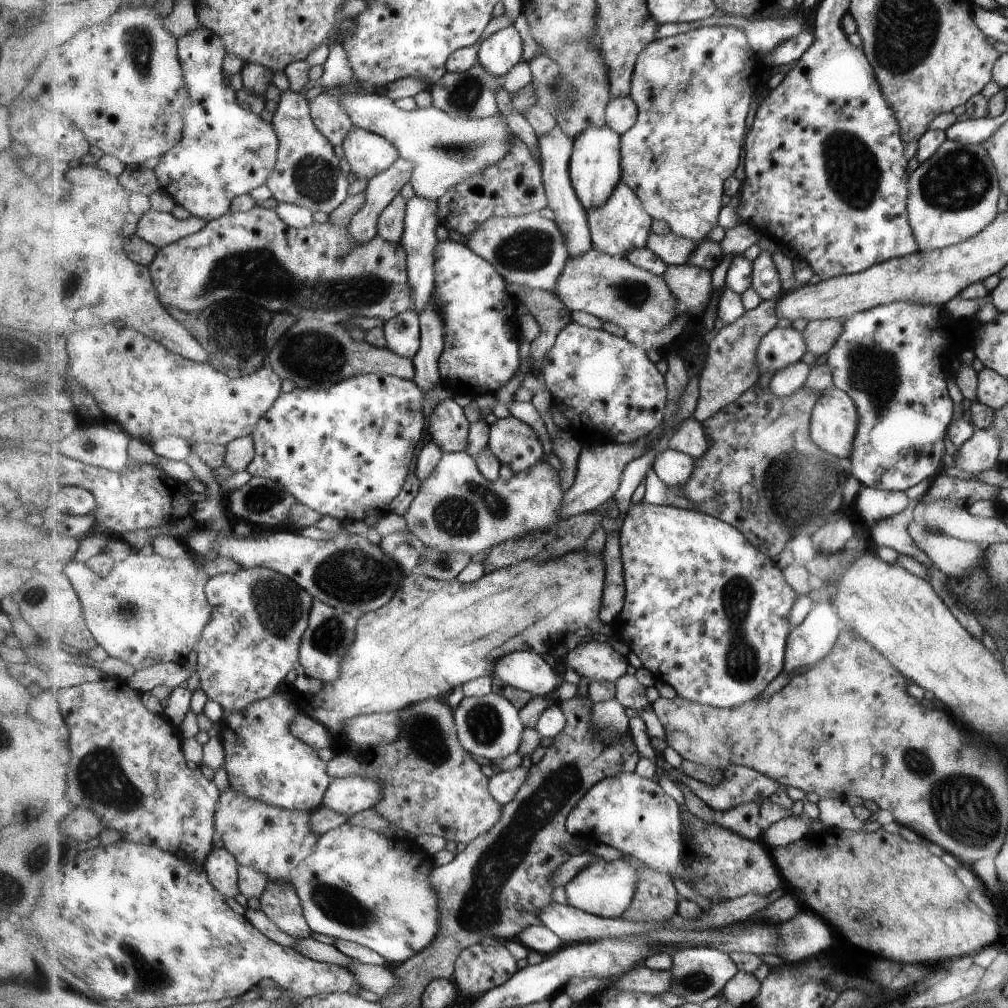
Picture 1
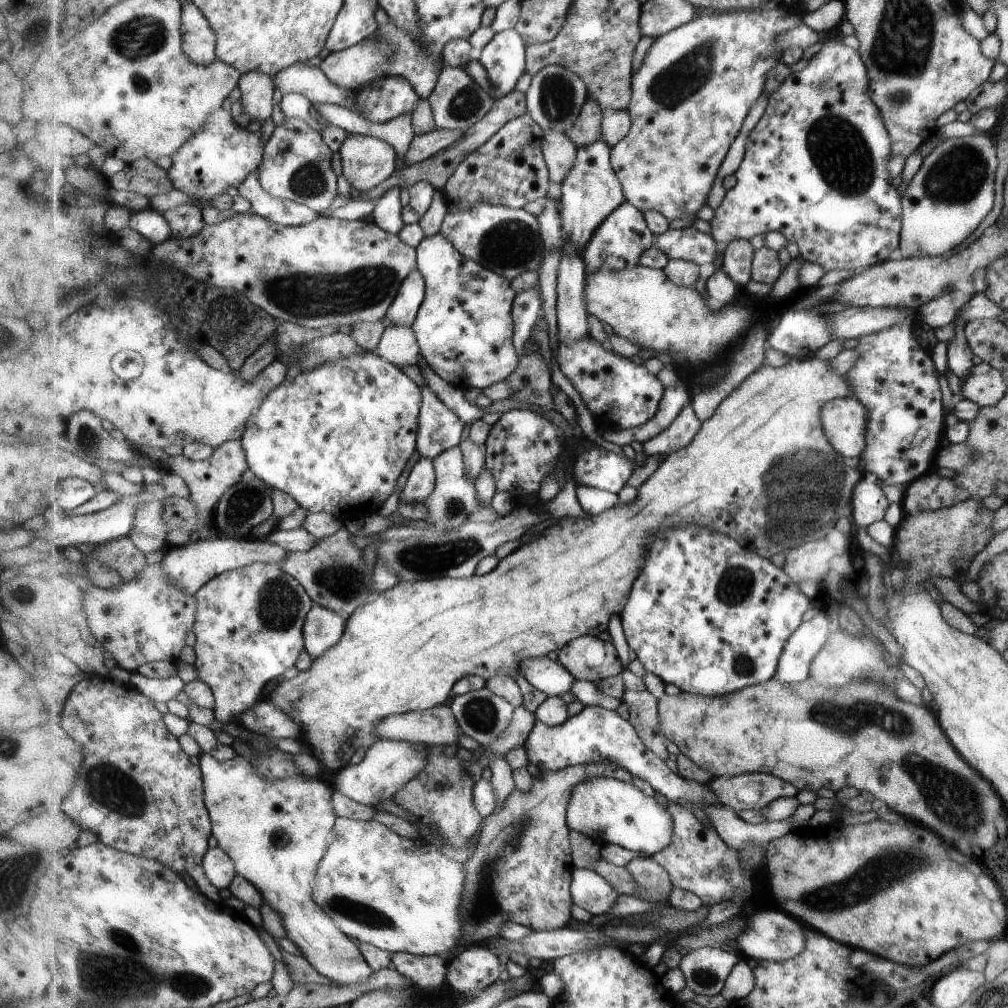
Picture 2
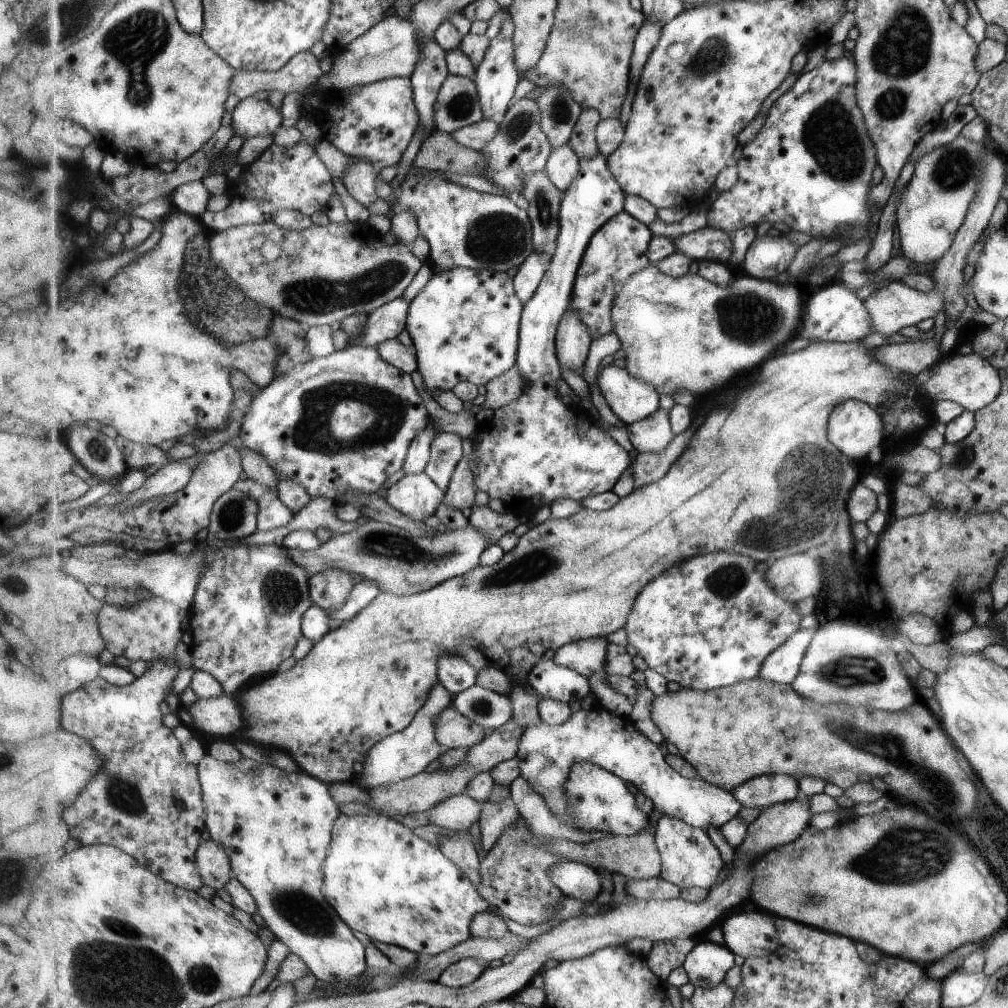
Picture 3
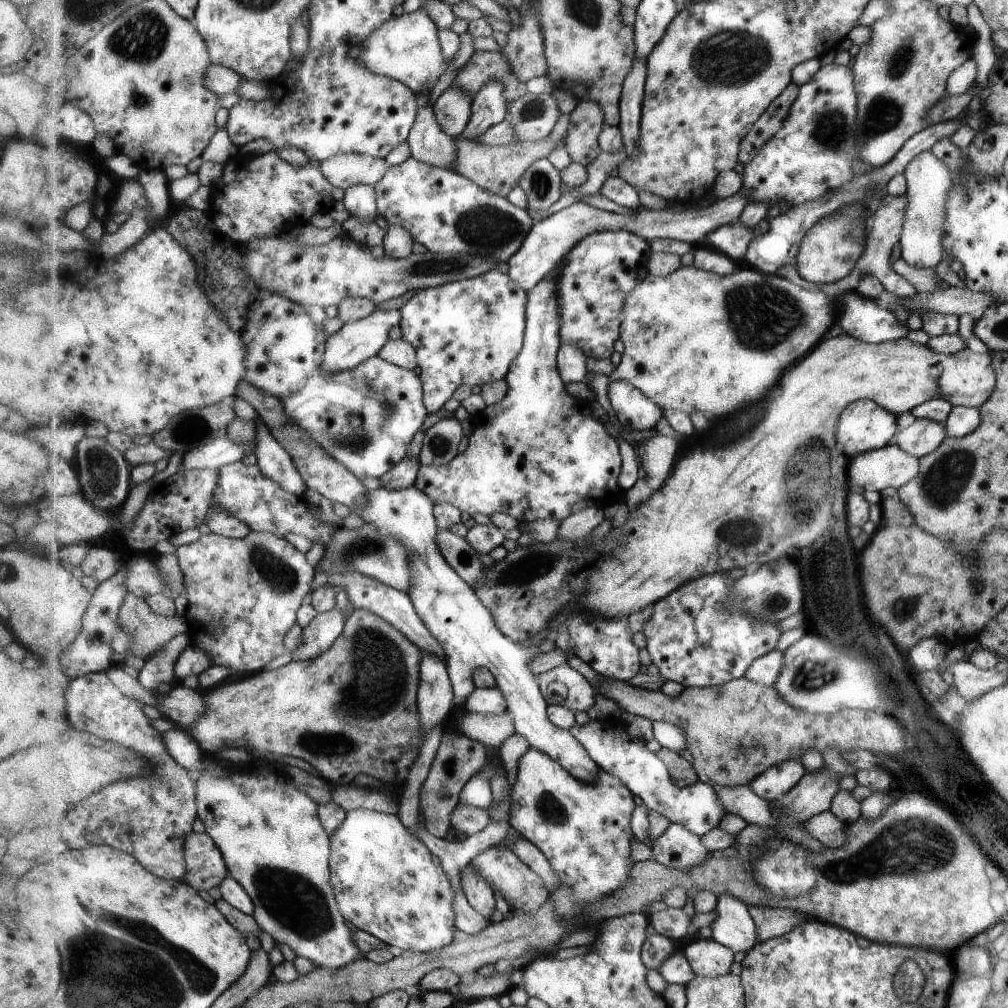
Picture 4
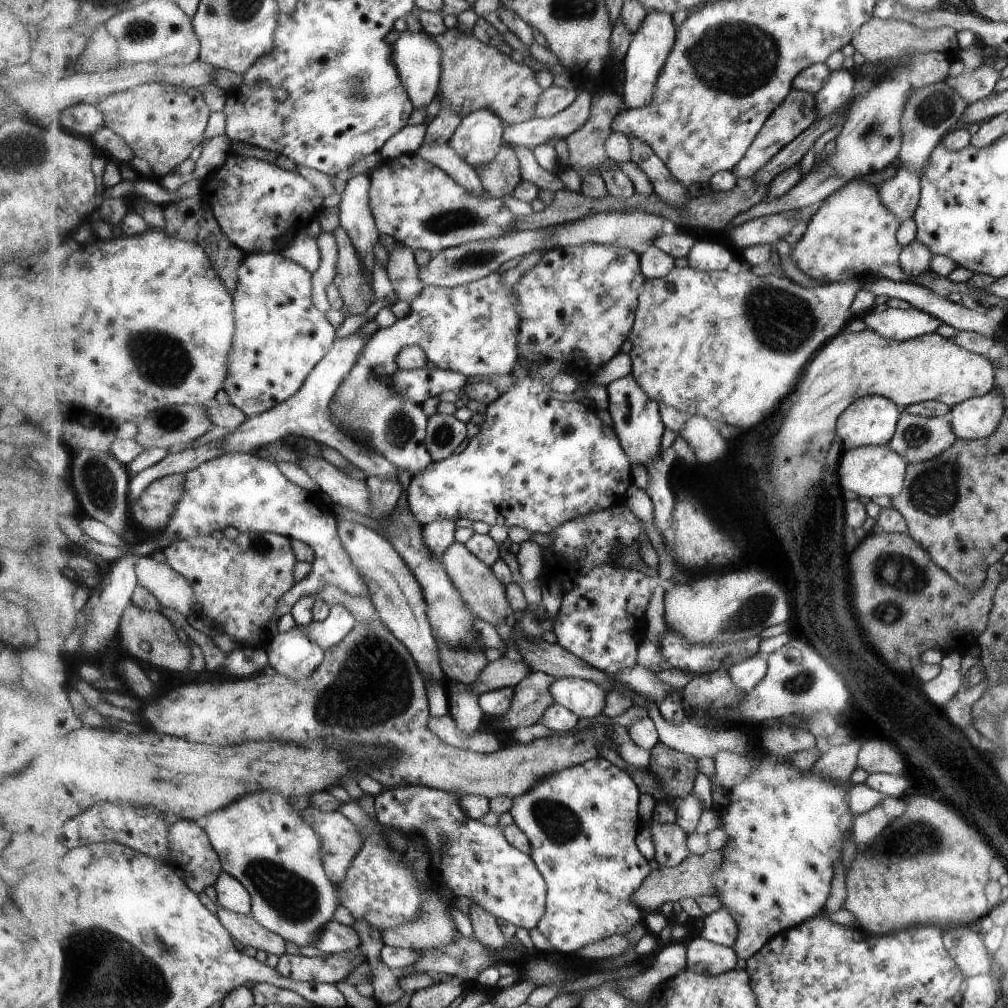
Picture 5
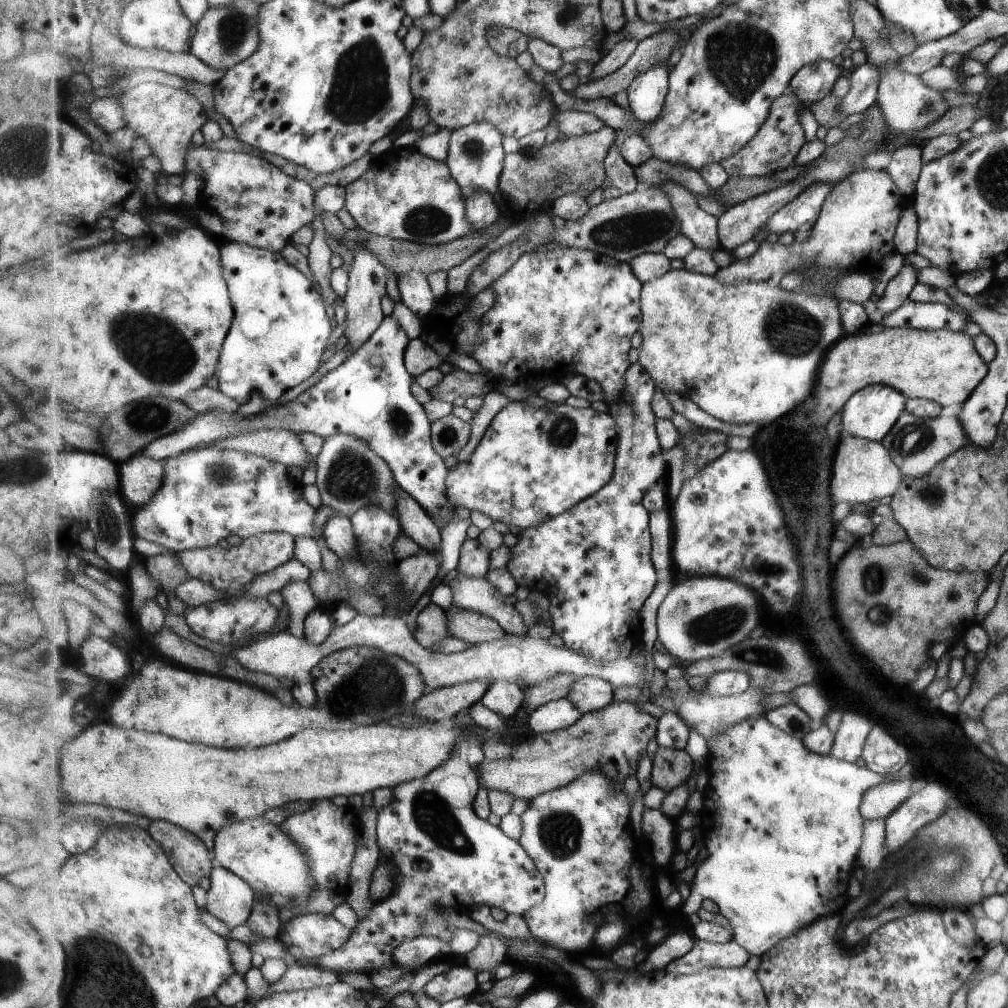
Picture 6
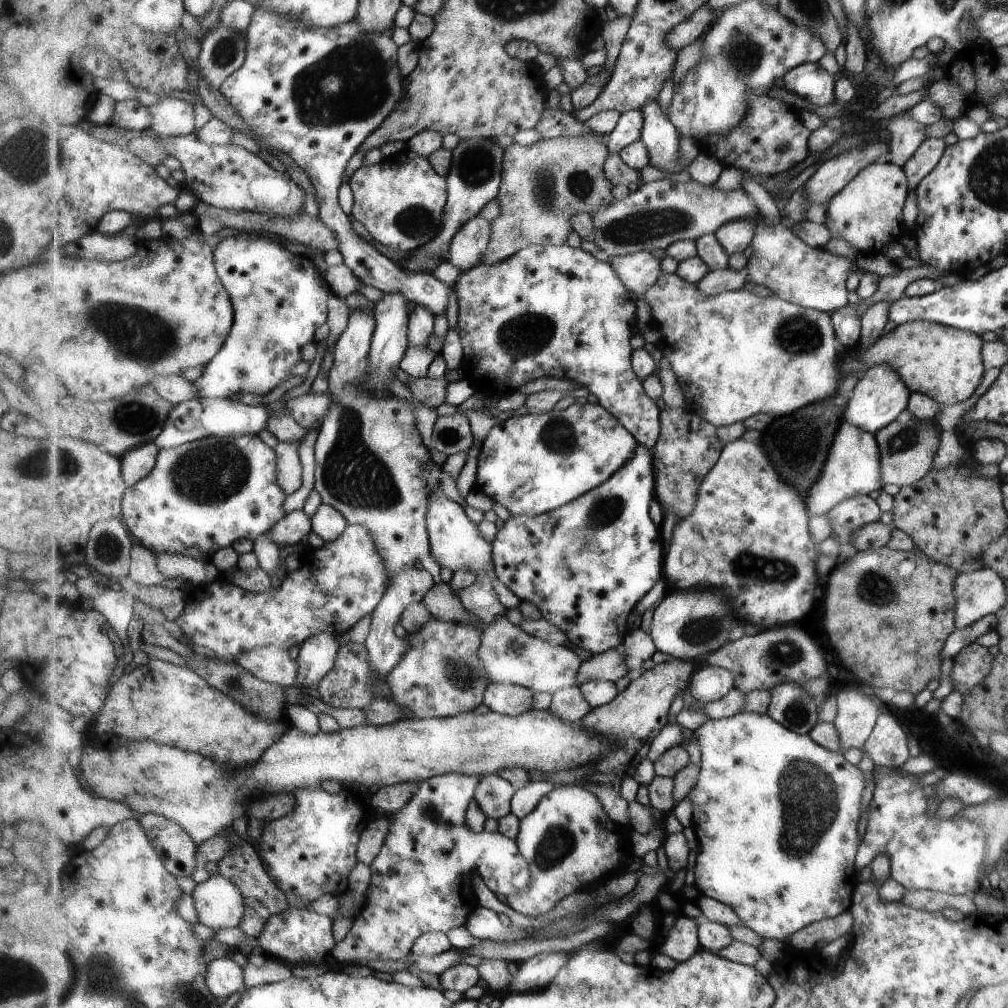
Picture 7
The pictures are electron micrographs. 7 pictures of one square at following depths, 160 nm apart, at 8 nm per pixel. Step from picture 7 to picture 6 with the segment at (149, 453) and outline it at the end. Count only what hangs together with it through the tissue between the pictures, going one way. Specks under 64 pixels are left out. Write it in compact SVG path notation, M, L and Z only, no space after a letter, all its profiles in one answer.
M141 452L119 464L121 494L131 508L148 503L156 494L165 476L164 463Z

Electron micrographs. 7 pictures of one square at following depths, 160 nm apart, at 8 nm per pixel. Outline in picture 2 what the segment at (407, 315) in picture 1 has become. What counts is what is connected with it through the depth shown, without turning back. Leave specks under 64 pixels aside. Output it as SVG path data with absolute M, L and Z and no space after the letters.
M389 326L375 352L402 369L409 365L417 365L419 356L422 355L413 326Z

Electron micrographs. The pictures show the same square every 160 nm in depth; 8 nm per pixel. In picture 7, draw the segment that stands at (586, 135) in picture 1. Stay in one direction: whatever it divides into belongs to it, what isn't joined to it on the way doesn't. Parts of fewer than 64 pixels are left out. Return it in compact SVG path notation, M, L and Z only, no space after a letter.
M585 403L546 413L528 412L501 421L488 432L481 445L475 489L500 503L510 515L539 516L592 491L626 465L635 455L637 439L603 405Z

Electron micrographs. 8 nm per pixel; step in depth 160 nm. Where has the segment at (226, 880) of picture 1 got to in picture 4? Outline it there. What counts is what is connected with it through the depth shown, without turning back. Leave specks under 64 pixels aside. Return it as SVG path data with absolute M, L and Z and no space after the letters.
M206 832L189 833L184 853L188 883L198 891L219 887L230 876L224 853Z

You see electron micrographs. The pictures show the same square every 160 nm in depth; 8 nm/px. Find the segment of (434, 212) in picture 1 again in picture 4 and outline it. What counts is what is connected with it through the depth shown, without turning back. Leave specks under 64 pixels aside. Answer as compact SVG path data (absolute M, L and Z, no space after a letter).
M400 309L385 312L376 310L367 318L344 324L339 332L329 336L322 367L327 373L340 373L344 370L353 370L366 360L377 356L391 339L388 330L391 330L395 325L399 325L401 319L402 312Z

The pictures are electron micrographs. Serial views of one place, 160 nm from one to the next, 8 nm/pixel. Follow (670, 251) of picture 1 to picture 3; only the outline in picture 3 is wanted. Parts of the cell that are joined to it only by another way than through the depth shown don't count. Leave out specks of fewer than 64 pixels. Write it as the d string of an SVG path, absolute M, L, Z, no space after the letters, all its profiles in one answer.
M707 226L673 240L679 251L697 262L710 260L731 264L734 247L732 236L730 232Z

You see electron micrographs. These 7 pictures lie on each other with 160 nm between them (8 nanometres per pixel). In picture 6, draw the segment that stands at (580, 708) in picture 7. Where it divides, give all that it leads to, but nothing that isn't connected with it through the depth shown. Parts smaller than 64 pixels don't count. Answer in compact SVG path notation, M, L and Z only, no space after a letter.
M563 697L534 710L529 714L528 724L535 734L555 732L572 727L581 715L581 709L572 700Z

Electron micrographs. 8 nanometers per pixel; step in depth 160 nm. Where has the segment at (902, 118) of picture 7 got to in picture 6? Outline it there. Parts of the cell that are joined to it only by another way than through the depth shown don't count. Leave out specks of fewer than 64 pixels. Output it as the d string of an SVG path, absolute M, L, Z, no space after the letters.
M907 144L898 146L891 154L891 160L884 172L896 184L901 196L906 198L906 204L914 193L914 186L922 165L920 154L921 145Z

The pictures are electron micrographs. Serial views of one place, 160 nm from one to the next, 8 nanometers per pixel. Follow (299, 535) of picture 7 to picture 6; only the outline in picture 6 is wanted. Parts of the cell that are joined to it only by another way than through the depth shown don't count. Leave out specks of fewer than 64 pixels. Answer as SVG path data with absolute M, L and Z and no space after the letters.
M266 532L242 539L238 546L229 546L227 550L217 547L195 549L175 553L181 559L191 578L212 584L215 588L225 590L241 590L255 576L269 572L283 562L295 557L295 538L288 532Z

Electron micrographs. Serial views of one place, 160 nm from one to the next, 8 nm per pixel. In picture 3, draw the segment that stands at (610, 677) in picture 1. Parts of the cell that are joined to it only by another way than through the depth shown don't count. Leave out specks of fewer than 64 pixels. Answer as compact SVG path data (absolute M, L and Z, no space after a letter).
M605 637L571 641L555 651L553 660L589 678L594 672L604 670L608 644Z

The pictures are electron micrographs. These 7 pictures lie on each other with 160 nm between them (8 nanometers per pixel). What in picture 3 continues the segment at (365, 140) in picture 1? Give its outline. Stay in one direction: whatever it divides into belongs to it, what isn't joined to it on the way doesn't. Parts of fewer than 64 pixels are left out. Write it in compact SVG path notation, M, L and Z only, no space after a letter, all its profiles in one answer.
M351 157L352 166L345 173L344 185L353 198L363 207L371 206L380 195L376 186L378 169L371 161Z

